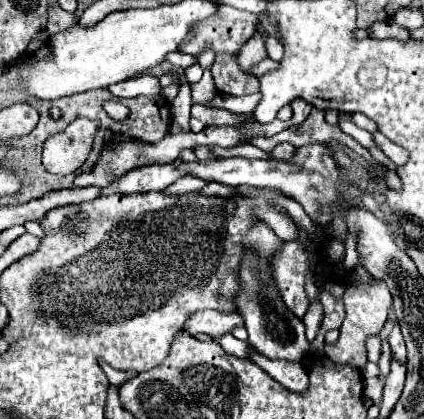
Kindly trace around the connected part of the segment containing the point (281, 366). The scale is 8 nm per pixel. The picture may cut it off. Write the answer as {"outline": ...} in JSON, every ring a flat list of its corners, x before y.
{"outline":[[257,352,251,354,251,360,263,370,267,370,277,382,281,382,291,392,301,394,303,390,309,390,309,374,301,364,293,364,285,360,267,360]]}

